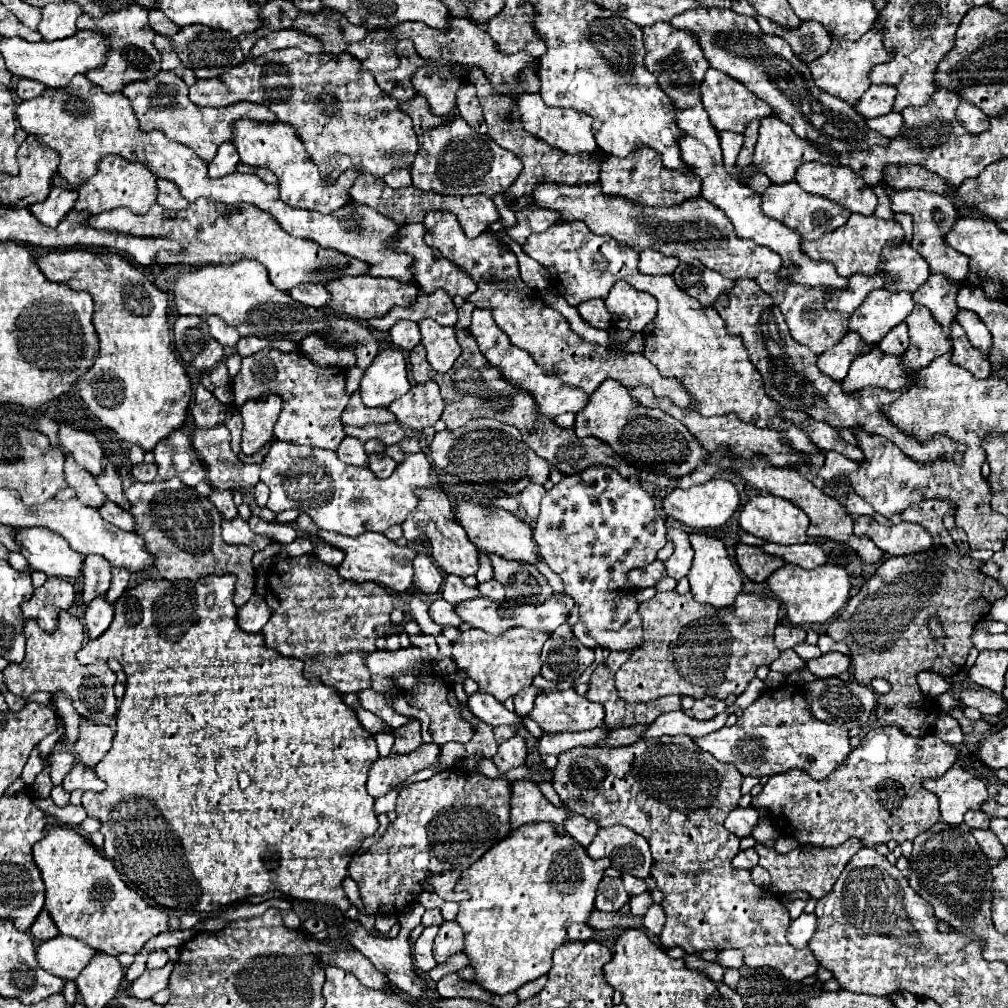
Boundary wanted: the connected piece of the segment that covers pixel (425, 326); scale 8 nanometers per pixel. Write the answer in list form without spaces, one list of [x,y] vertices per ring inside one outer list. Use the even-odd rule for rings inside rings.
[[[430,318],[420,320],[418,326],[420,326],[420,332],[422,332],[422,344],[428,352],[430,366],[436,372],[444,374],[448,368],[452,368],[452,364],[460,356],[460,344],[456,340],[454,328],[438,326]]]

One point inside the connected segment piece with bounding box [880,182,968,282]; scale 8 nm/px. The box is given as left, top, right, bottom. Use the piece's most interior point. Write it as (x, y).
(933, 214)

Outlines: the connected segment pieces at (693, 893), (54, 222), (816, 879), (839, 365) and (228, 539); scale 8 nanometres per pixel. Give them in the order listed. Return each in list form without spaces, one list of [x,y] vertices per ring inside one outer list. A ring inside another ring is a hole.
[[[662,736],[618,748],[572,748],[558,756],[552,786],[560,802],[574,814],[586,816],[602,828],[624,824],[650,842],[650,850],[654,852],[650,876],[656,880],[656,888],[664,894],[662,908],[666,922],[658,936],[664,948],[680,946],[686,954],[738,948],[744,952],[744,964],[748,968],[774,968],[784,978],[800,982],[816,974],[818,960],[810,948],[794,950],[794,946],[788,944],[786,930],[790,916],[780,898],[768,888],[756,886],[748,870],[732,866],[732,858],[740,852],[740,838],[724,828],[724,820],[738,808],[742,780],[742,774],[732,764],[718,762],[714,756],[698,748],[690,736]]]
[[[52,186],[50,196],[44,202],[32,204],[30,212],[44,224],[50,228],[56,228],[60,220],[64,220],[64,216],[74,208],[78,194],[72,190],[64,190],[64,188],[56,188]]]
[[[848,838],[838,848],[802,848],[802,846],[798,846],[796,850],[792,850],[788,854],[778,854],[776,850],[770,850],[762,844],[754,846],[754,850],[760,856],[760,866],[770,872],[772,882],[778,886],[778,890],[782,894],[794,892],[794,890],[804,890],[816,900],[820,900],[824,894],[828,894],[832,890],[840,872],[844,870],[844,866],[850,862],[850,858],[860,848],[862,848],[862,844],[858,844],[858,840],[854,840],[854,838]]]
[[[848,332],[834,348],[830,348],[830,352],[818,356],[818,368],[832,380],[844,380],[852,360],[874,348],[874,344],[866,344],[856,332]]]
[[[238,516],[236,520],[224,520],[224,522],[222,522],[222,538],[224,538],[226,544],[252,546],[254,552],[266,548],[266,546],[272,542],[270,536],[260,536],[260,534],[256,536],[256,534],[250,530],[248,522],[242,520],[240,516]]]

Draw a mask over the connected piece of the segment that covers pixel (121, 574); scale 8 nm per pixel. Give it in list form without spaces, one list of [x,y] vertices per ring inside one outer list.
[[[112,568],[112,584],[110,584],[108,592],[106,592],[106,600],[110,604],[114,604],[122,596],[122,592],[128,588],[128,580],[130,580],[130,572],[128,570]]]

